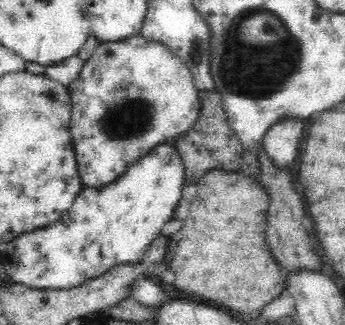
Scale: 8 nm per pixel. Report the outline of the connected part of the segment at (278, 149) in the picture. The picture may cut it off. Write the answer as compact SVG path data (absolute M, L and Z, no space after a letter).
M287 118L269 127L263 140L263 148L278 168L285 169L297 158L299 142L303 138L303 122L297 118Z

